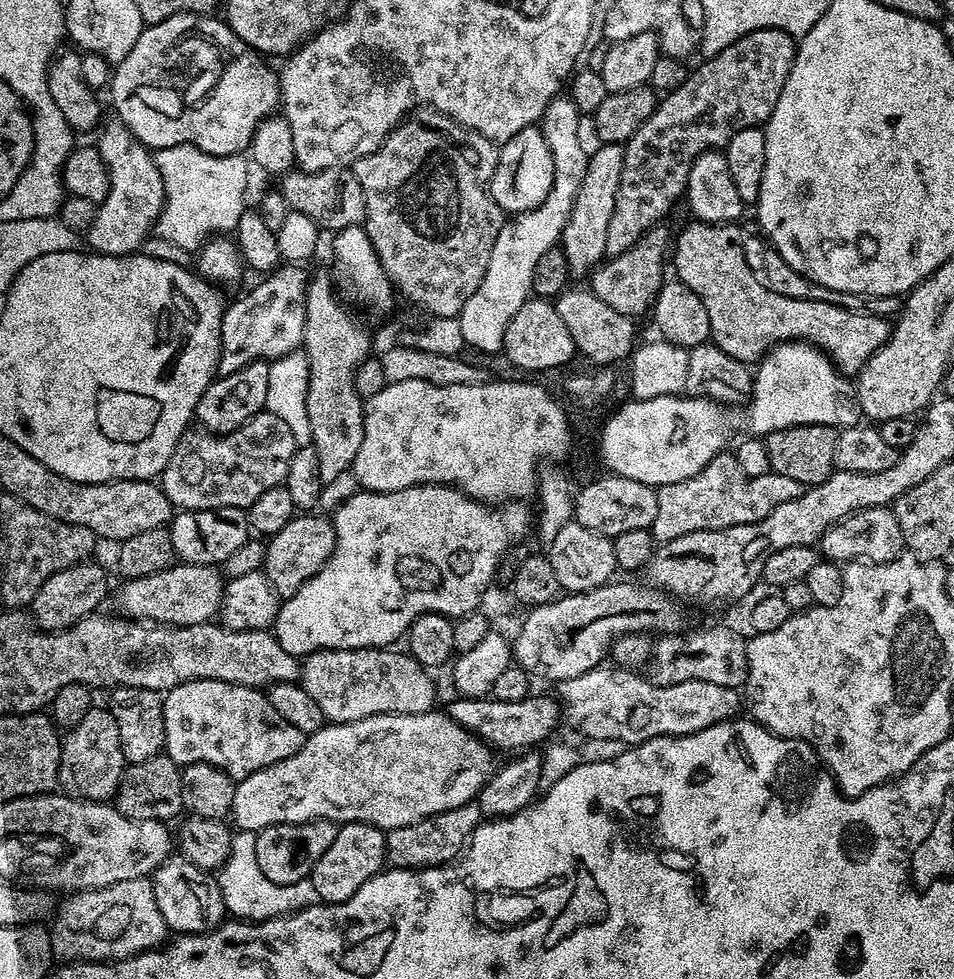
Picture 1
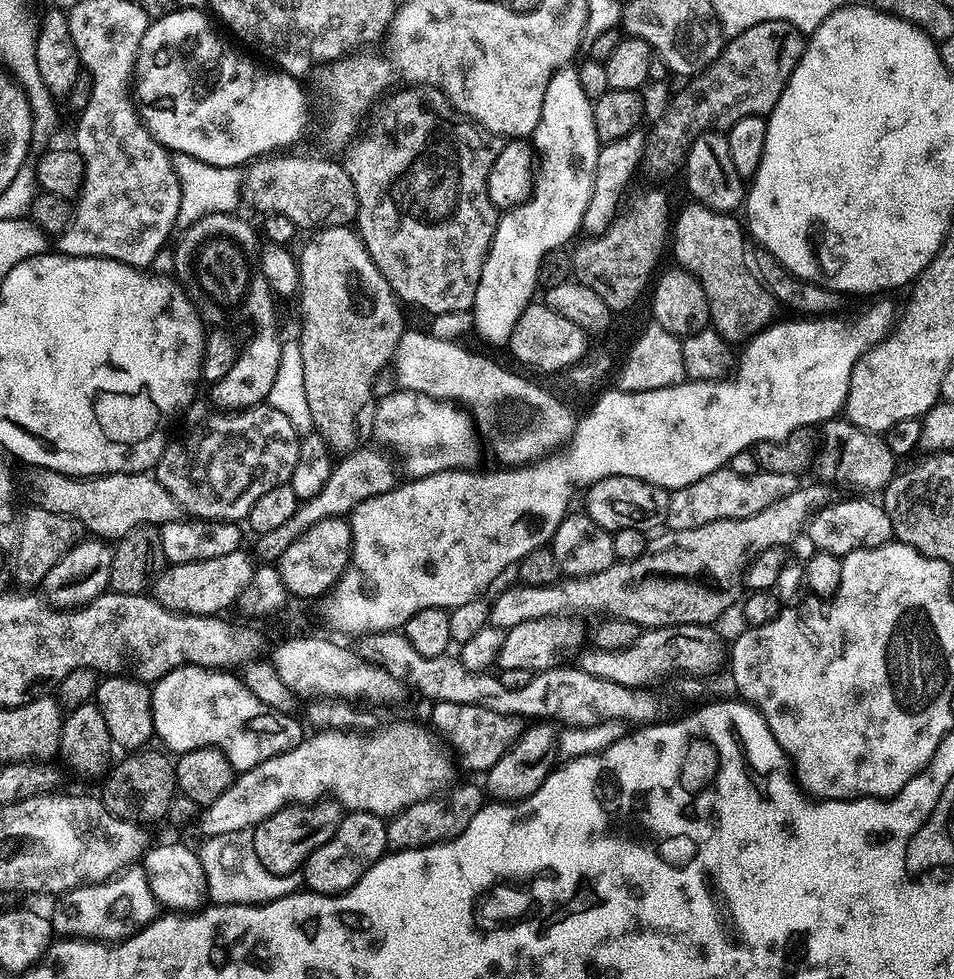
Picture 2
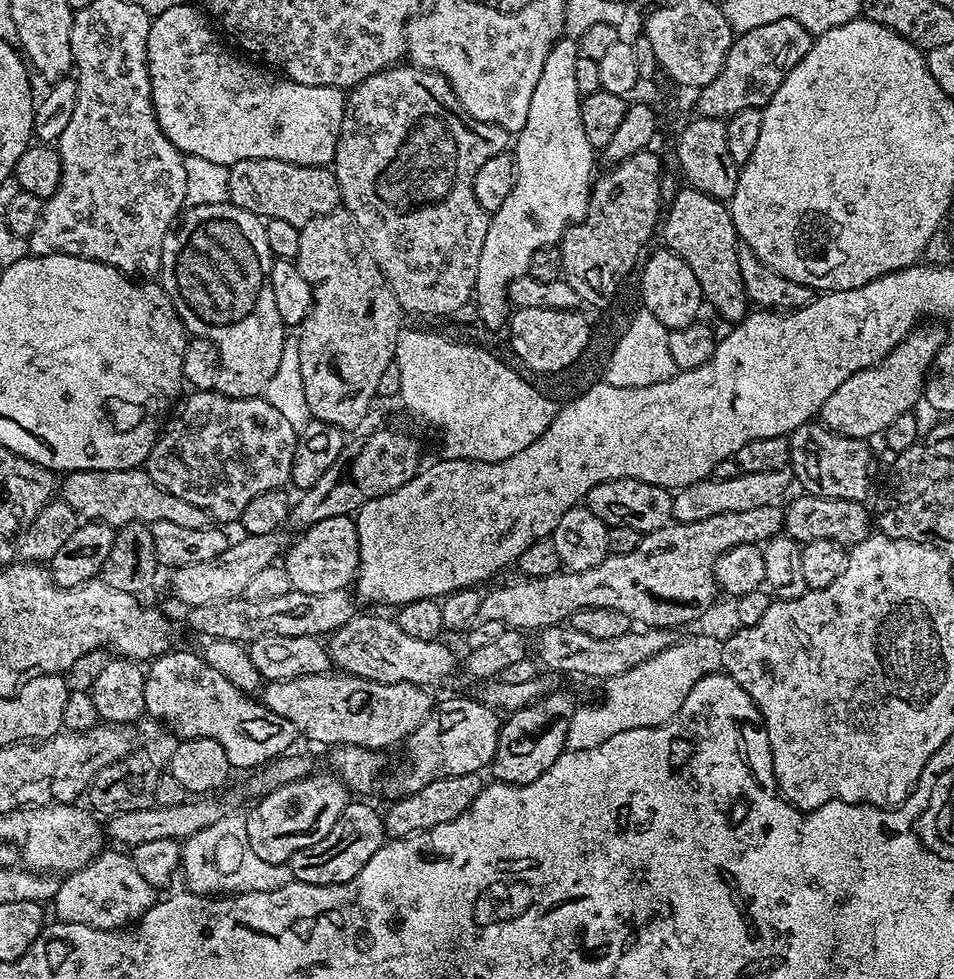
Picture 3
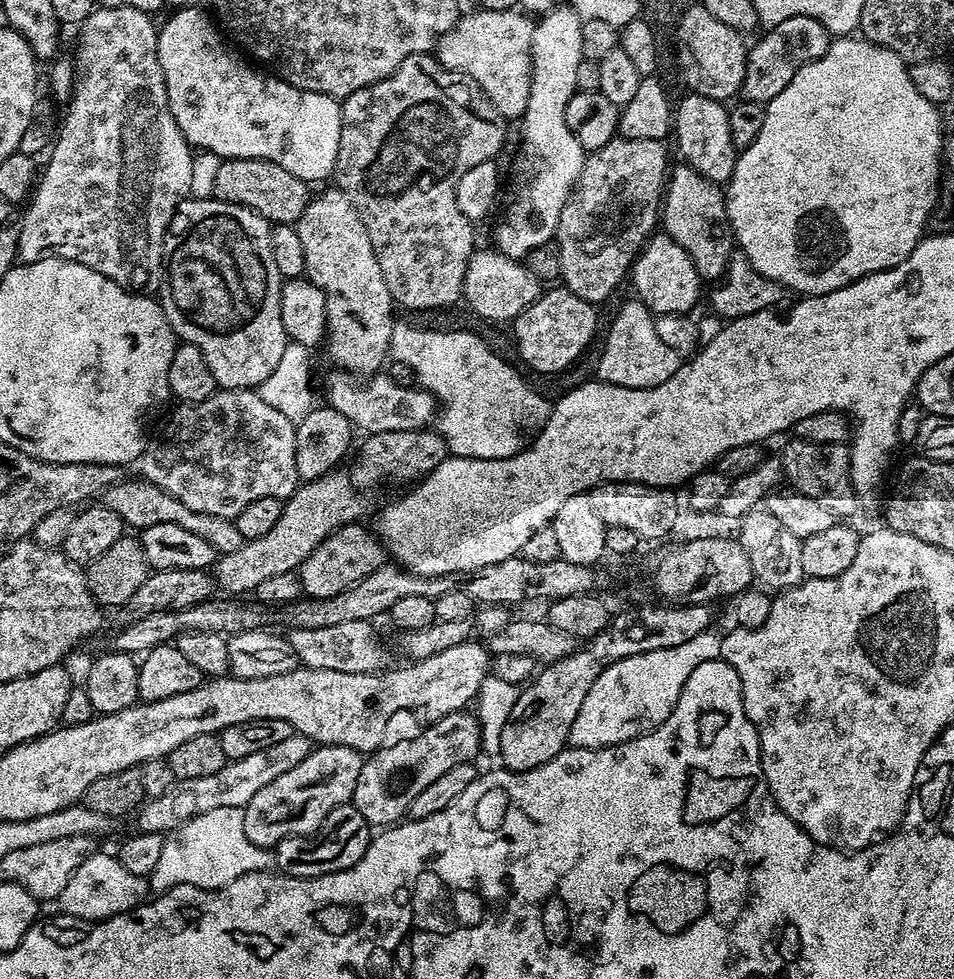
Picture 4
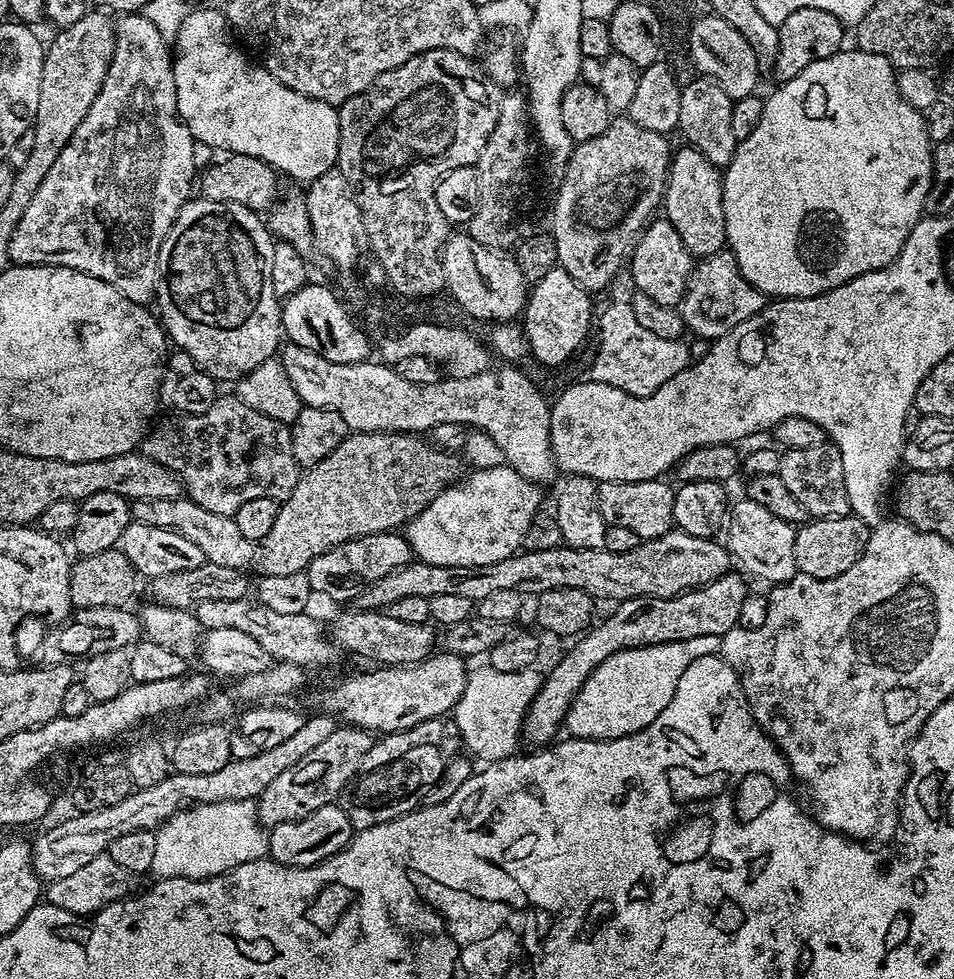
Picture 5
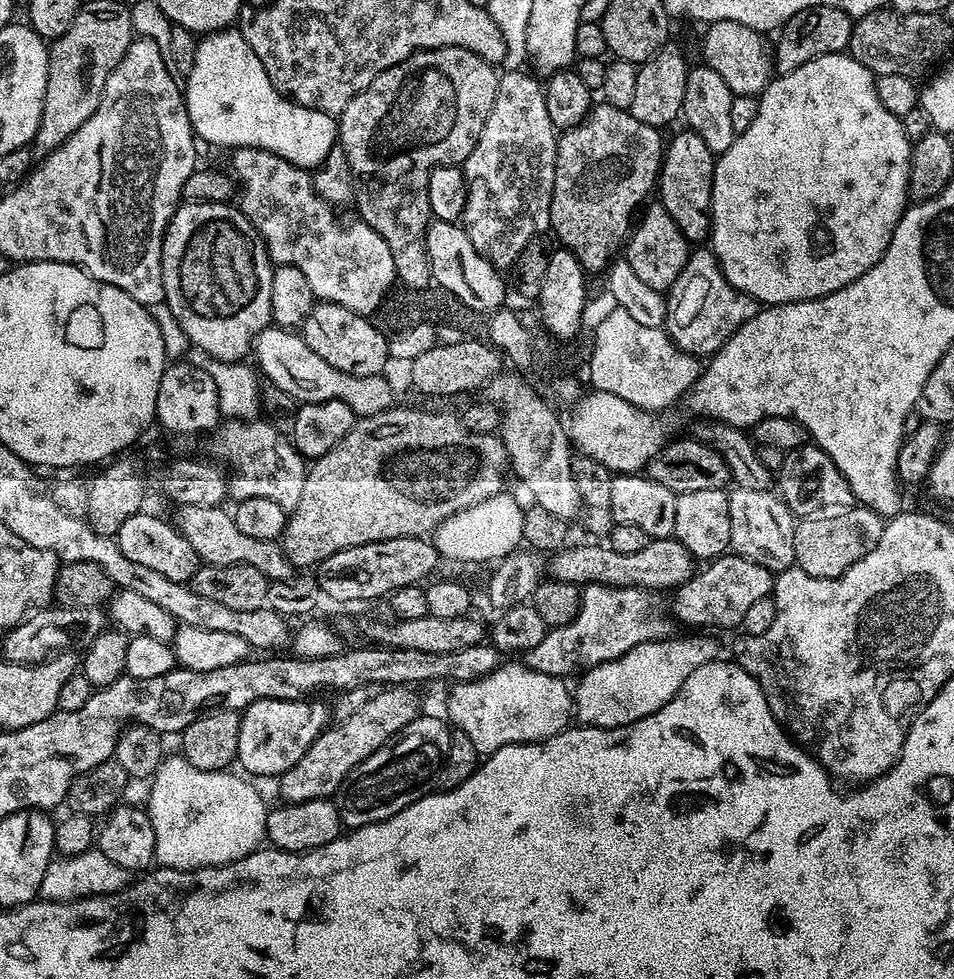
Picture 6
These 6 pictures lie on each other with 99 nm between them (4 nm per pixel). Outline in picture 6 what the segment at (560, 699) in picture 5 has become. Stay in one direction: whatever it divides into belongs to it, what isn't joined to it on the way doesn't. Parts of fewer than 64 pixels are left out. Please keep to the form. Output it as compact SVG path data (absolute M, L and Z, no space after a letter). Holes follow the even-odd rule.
M735 554L717 556L715 560L705 563L701 570L693 571L691 578L671 593L670 612L677 621L689 624L692 630L712 630L708 628L740 628L742 617L750 610L753 602L772 595L774 574L766 570L766 566L758 566L758 562L750 562Z

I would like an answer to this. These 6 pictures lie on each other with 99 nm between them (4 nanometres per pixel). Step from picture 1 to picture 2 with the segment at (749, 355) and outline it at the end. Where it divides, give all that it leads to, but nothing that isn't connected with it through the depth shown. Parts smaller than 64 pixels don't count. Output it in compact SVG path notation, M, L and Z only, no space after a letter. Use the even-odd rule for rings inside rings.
M688 202L688 205L677 216L675 213L674 223L670 228L670 252L676 255L675 263L691 274L702 286L708 299L710 324L716 329L716 333L729 342L737 342L736 340L747 342L756 333L764 331L769 324L773 323L775 316L772 315L778 311L778 305L772 295L758 282L758 278L754 278L754 274L750 274L750 270L746 270L744 261L745 229L742 224L742 229L740 229L736 218L735 215L707 208L705 204Z

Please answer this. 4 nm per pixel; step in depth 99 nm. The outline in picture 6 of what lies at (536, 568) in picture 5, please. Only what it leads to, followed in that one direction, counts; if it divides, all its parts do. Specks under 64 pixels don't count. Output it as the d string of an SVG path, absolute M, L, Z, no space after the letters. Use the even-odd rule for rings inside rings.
M674 538L649 539L647 546L635 554L618 554L603 543L592 543L596 544L580 544L577 548L564 546L559 551L552 552L546 564L547 575L553 580L570 582L577 586L593 583L615 584L617 588L675 590L685 584L694 571L694 558L686 550L686 546L682 546L682 542Z

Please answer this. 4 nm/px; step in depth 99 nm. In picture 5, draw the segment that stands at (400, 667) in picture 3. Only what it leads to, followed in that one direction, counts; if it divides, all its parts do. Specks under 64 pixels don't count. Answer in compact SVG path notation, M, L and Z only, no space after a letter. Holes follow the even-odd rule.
M255 598L198 602L194 611L201 629L242 630L242 634L250 634L250 638L254 638L254 642L259 642L276 662L290 662L302 669L311 670L330 663L336 652L338 653L337 645L326 635L325 625L323 628L312 617L311 611L278 614L275 610L262 606Z

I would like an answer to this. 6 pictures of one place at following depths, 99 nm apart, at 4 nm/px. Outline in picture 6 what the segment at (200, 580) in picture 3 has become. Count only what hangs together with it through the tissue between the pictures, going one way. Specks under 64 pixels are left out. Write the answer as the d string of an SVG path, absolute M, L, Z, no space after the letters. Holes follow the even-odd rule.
M393 406L373 416L357 419L351 432L346 434L346 438L342 438L342 442L338 442L338 446L334 446L334 450L311 461L310 467L306 471L306 482L302 486L302 498L298 498L298 506L289 515L288 522L284 526L282 537L284 553L297 569L308 570L322 563L326 558L330 558L330 554L338 554L338 550L346 550L370 542L382 542L390 538L402 538L403 536L427 537L429 534L435 533L436 527L446 518L450 518L450 514L456 514L458 510L464 510L498 494L505 487L504 471L507 473L509 468L508 451L499 435L491 432L475 432L461 417L459 420L452 412L431 412L428 408Z

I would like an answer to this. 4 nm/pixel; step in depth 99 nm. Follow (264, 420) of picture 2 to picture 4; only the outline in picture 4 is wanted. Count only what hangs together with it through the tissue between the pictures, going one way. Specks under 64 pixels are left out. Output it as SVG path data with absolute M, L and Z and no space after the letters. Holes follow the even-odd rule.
M225 388L213 392L210 398L206 398L202 402L194 402L193 404L181 403L180 408L176 408L172 412L172 417L168 420L168 425L160 432L157 440L152 440L143 445L138 467L140 467L139 475L145 480L149 480L154 486L158 486L162 490L166 490L166 494L170 494L174 498L178 498L178 502L186 502L186 506L190 506L190 510L198 510L202 514L214 514L215 516L226 516L234 518L242 510L242 506L254 502L254 498L278 498L281 502L293 496L296 493L298 485L301 483L298 474L298 462L294 458L294 450L296 449L296 424L290 418L285 418L278 410L274 410L274 406L269 406L266 402L262 402L259 391L250 388Z

